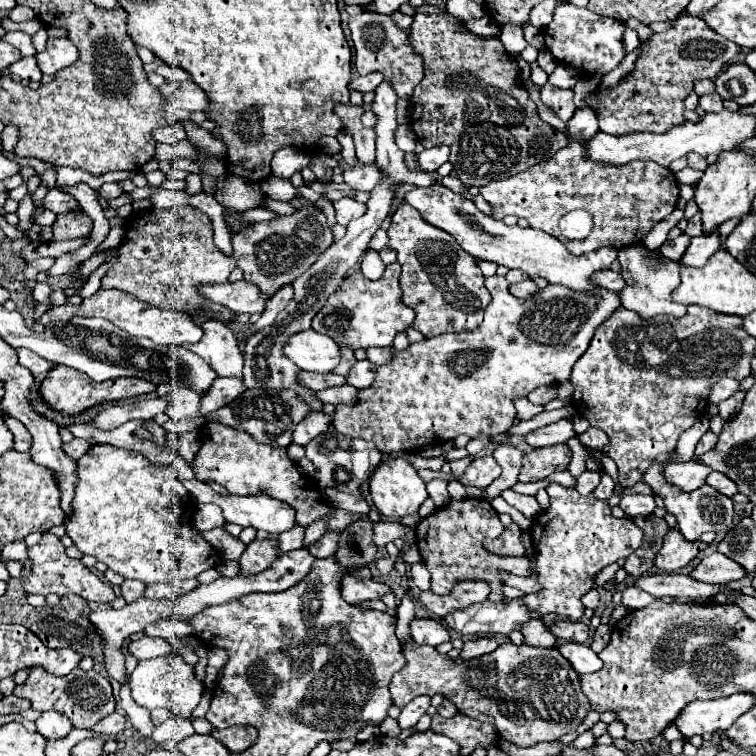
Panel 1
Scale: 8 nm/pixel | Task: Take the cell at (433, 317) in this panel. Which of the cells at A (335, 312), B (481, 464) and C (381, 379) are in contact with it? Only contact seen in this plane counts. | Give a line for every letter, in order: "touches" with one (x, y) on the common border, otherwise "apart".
A: touches (401, 294)
B: apart
C: touches (481, 321)

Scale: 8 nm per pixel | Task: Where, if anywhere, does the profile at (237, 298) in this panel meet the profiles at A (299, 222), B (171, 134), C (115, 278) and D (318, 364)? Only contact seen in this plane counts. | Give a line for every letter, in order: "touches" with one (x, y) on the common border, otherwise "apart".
A: touches (258, 287)
B: apart
C: touches (213, 301)
D: apart

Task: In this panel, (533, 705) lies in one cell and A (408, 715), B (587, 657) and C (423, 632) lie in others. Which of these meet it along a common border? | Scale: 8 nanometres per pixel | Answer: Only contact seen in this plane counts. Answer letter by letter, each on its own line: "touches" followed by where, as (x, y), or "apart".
A: touches (415, 697)
B: touches (568, 660)
C: touches (422, 645)

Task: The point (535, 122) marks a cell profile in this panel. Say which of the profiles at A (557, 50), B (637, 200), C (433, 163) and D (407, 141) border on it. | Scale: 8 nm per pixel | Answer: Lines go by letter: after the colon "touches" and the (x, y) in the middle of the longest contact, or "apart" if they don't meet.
A: apart
B: touches (522, 170)
C: touches (441, 144)
D: touches (413, 131)

